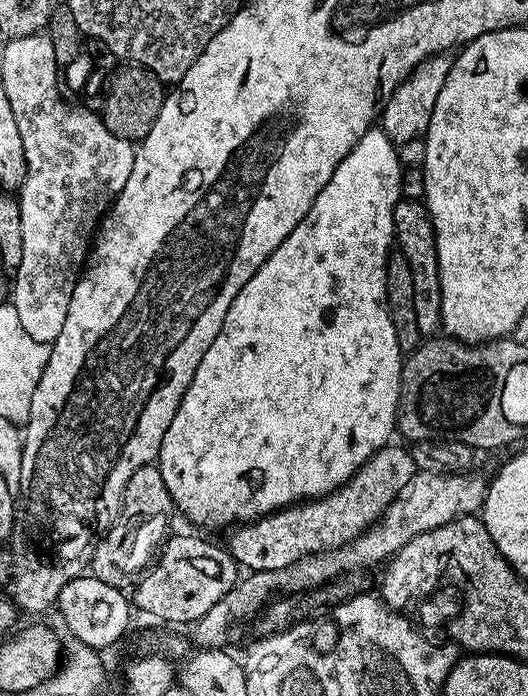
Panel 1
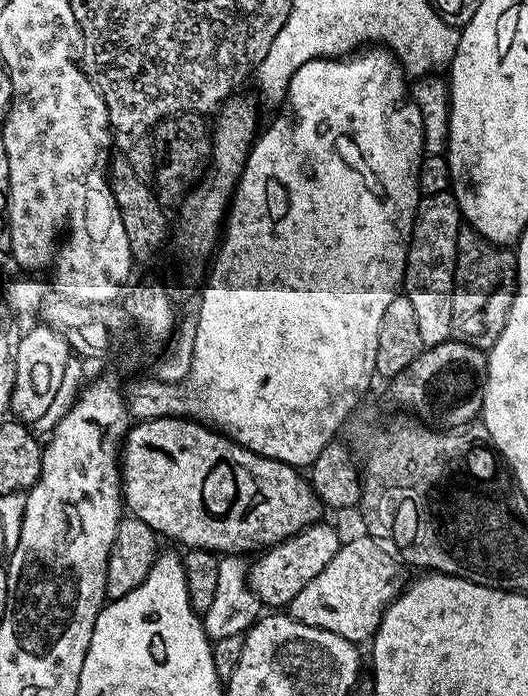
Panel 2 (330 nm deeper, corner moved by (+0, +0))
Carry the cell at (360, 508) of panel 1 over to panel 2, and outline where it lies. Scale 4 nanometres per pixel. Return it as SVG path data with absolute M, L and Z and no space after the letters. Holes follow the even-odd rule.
M163 416L153 420L141 420L133 423L128 429L128 435L124 437L122 445L122 504L128 508L133 517L145 529L161 536L169 536L172 540L184 544L185 549L205 548L208 552L217 554L248 554L251 548L255 550L267 550L274 544L281 544L286 538L296 536L303 528L308 528L321 519L322 505L316 497L316 491L312 489L307 479L300 477L301 473L290 464L284 464L280 460L271 460L265 456L259 456L248 448L243 448L236 441L213 430L209 425L187 419L183 416Z

